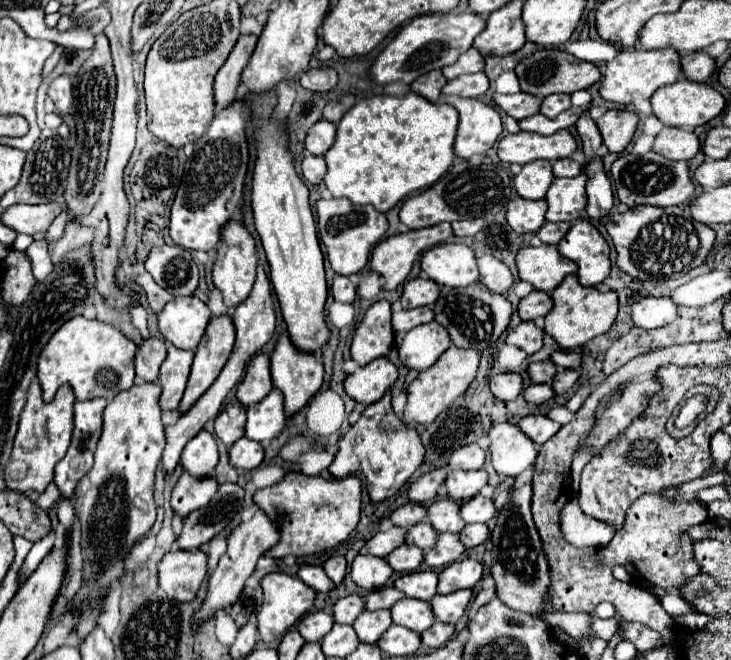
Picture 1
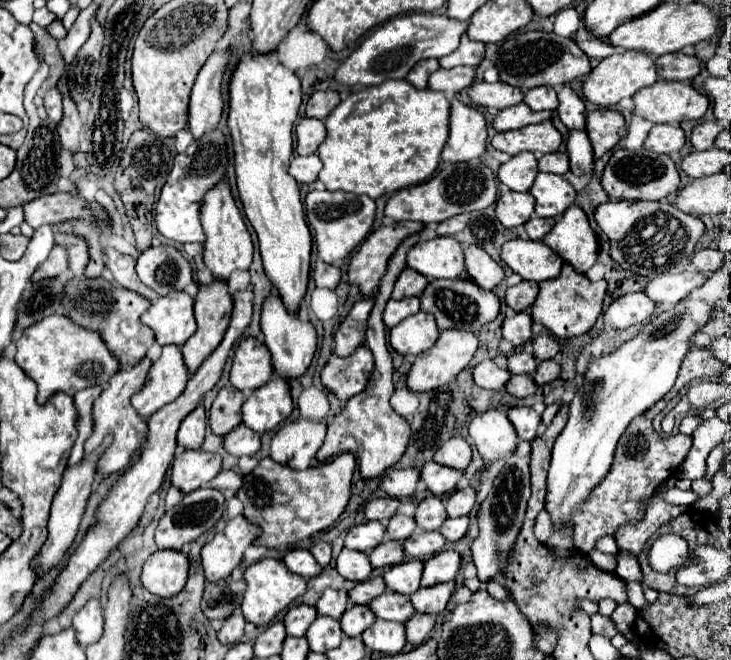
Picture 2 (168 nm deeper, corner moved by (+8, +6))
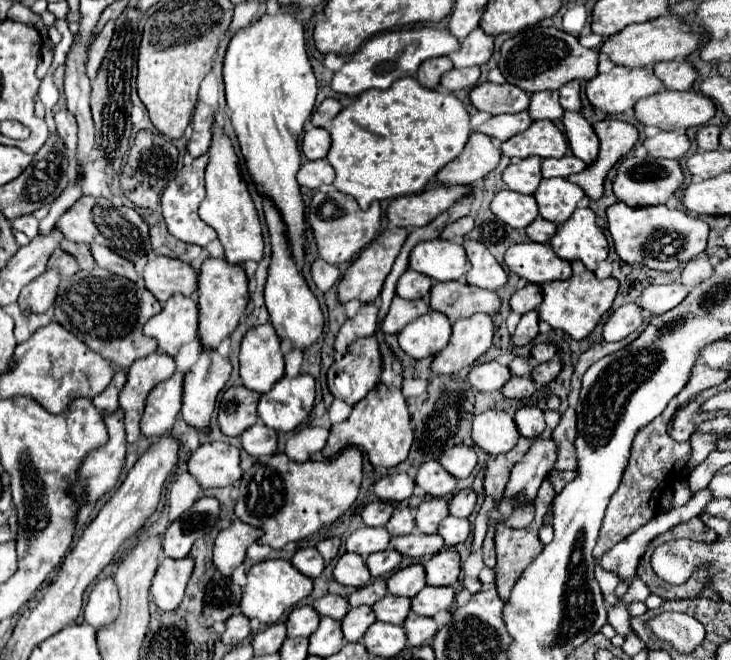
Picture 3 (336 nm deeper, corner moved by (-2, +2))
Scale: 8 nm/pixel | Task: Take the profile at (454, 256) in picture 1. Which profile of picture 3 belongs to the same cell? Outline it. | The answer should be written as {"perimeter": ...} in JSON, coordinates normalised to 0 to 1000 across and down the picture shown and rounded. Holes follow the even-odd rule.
{"perimeter":[[[606,361],[584,364],[568,373],[560,388],[560,403],[598,427],[628,424],[644,409],[636,376],[620,364]]]}

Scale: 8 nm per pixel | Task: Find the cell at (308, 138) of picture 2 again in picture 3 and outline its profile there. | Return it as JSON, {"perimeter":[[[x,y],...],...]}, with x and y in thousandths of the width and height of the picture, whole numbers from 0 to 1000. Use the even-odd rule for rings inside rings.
{"perimeter":[[[423,194],[415,206],[415,215],[412,215],[412,224],[415,224],[415,233],[423,239],[423,242],[436,242],[436,239],[445,239],[450,224],[453,224],[453,203],[445,197],[445,194]]]}

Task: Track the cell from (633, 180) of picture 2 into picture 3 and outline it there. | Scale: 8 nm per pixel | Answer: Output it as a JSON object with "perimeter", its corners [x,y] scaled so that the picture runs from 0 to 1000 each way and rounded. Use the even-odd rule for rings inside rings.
{"perimeter":[[[863,236],[855,239],[844,255],[844,267],[839,273],[839,291],[858,312],[899,312],[910,309],[929,288],[932,279],[934,279],[934,261],[926,242],[910,242],[893,236],[877,242],[871,236]]]}

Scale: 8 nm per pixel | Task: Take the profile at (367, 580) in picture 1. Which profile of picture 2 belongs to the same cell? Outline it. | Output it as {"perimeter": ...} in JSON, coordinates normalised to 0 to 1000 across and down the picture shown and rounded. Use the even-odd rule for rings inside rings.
{"perimeter":[[[469,830],[461,842],[461,852],[458,852],[458,861],[461,867],[475,876],[475,879],[483,879],[483,882],[494,882],[494,879],[502,879],[505,870],[508,870],[508,855],[505,855],[505,845],[502,839],[497,836],[483,836],[477,830]]]}

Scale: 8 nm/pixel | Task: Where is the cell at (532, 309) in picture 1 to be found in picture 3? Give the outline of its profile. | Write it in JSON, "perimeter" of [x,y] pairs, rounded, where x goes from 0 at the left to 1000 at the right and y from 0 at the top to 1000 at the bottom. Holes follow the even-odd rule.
{"perimeter":[[[721,430],[718,436],[710,436],[702,448],[699,448],[699,470],[707,476],[721,476],[724,470],[735,470],[740,461],[743,439],[737,430]]]}

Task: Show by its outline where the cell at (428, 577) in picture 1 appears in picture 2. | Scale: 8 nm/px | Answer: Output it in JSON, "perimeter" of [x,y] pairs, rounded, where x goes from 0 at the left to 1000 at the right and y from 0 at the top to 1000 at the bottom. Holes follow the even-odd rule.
{"perimeter":[[[557,848],[543,858],[529,861],[524,870],[524,879],[532,894],[560,903],[562,897],[573,894],[576,867],[579,867],[579,855],[573,848]]]}

